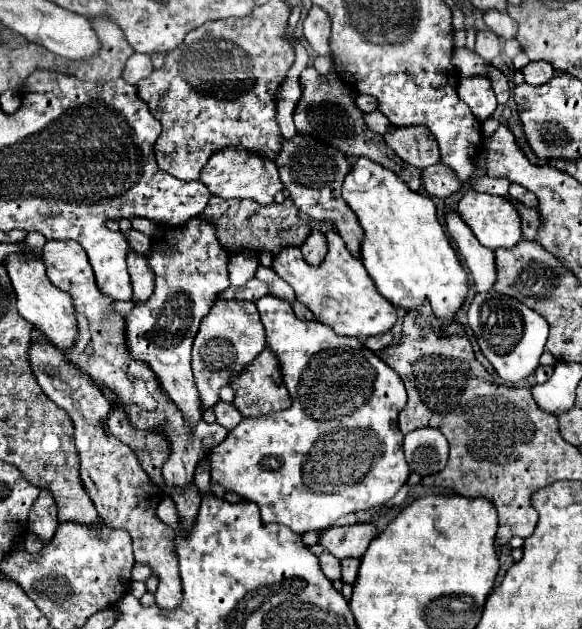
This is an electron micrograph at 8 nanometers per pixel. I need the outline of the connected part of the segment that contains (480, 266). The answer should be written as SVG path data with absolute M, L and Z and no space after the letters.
M456 202L452 204L452 208L446 212L446 228L452 236L452 240L456 242L466 268L472 274L474 286L478 292L488 292L496 280L496 268L494 268L494 252L484 248L476 236L472 234L472 230L460 220L458 210L456 210Z

